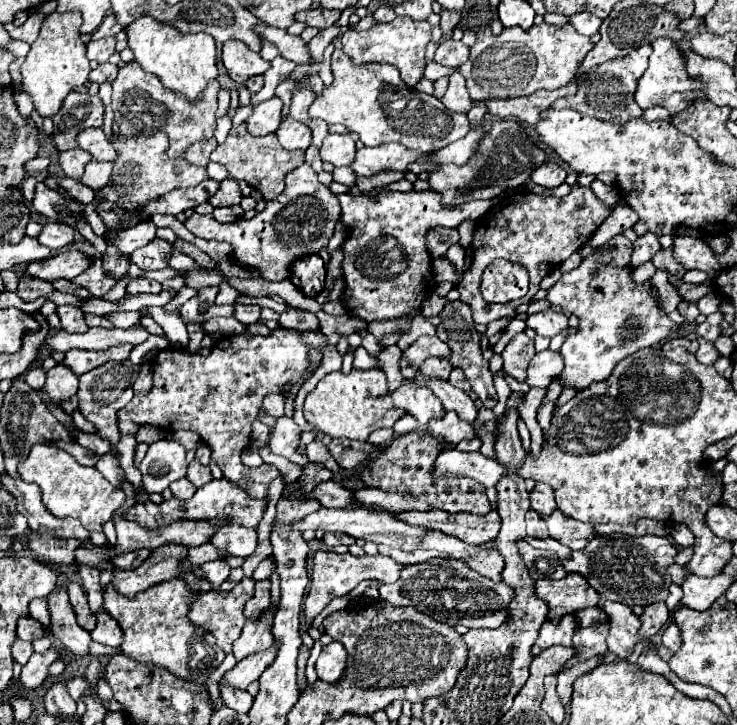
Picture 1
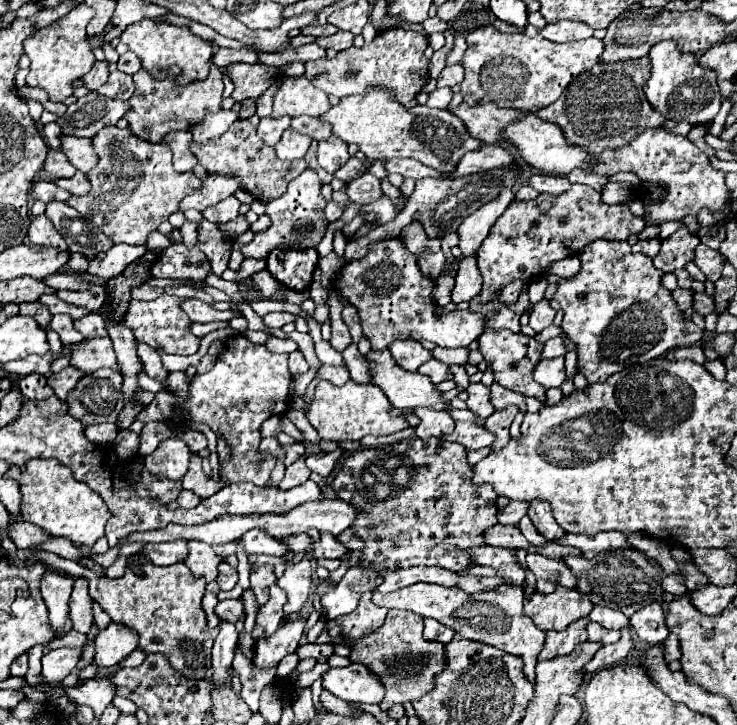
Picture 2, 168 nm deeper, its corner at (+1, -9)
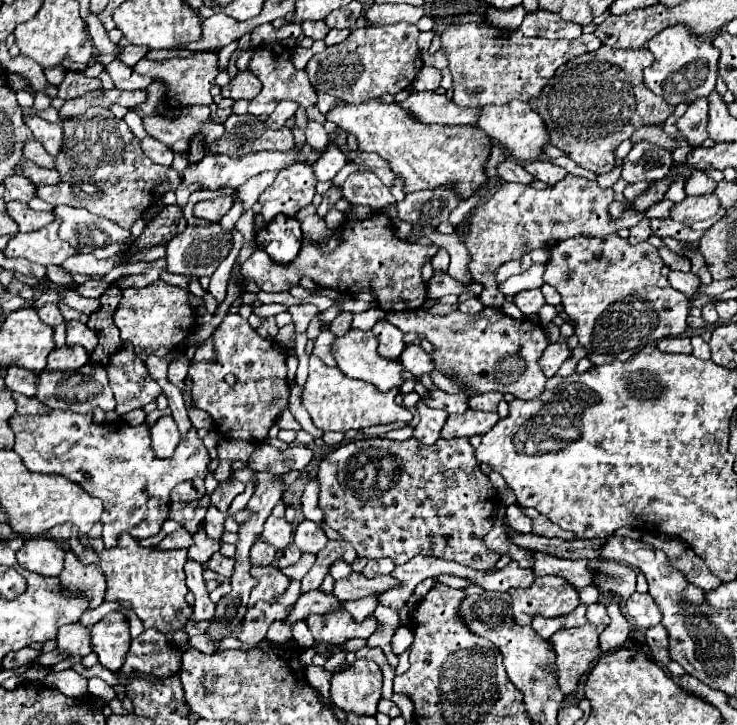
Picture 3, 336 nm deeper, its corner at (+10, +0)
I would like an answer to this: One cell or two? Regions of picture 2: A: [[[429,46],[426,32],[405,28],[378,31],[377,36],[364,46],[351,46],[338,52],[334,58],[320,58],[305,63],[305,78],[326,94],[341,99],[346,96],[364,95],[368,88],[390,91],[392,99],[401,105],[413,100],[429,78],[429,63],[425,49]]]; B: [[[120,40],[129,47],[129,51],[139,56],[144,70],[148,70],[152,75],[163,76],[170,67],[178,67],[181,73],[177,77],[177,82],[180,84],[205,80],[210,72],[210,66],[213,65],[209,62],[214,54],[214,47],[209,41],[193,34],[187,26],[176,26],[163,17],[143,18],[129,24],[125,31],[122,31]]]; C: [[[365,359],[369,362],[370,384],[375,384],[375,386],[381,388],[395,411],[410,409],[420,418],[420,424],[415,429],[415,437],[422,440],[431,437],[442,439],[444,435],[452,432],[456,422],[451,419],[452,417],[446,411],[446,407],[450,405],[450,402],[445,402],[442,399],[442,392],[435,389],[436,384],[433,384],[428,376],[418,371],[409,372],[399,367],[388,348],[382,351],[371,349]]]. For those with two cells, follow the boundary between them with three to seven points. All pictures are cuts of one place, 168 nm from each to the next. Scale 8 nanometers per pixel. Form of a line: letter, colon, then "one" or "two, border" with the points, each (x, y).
A: one
B: one
C: two, border (445, 410), (431, 406), (419, 406), (413, 411)

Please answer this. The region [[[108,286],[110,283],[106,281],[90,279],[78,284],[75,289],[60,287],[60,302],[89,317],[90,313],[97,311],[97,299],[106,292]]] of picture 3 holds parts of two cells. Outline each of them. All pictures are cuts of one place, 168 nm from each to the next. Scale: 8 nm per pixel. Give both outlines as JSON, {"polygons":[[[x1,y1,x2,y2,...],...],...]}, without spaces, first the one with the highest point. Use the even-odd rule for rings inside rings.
{"polygons":[[[90,279,88,281,84,281,84,283,78,284,75,290,79,295,82,295,82,297,97,300,106,292,108,286,110,286,110,283,107,283,106,281]],[[60,287,60,302,76,311,80,311,80,313,87,315,87,317,93,311,97,311,98,308,97,300,82,297,71,287]]]}

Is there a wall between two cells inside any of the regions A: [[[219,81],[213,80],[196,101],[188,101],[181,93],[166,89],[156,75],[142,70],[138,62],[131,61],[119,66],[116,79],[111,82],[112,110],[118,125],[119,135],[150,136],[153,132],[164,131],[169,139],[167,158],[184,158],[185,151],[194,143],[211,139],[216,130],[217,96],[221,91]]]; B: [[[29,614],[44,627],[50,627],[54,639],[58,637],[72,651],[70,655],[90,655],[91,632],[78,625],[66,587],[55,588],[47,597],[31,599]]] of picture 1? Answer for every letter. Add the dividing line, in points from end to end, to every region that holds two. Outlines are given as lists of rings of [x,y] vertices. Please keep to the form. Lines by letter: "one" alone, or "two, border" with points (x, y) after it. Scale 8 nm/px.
A: one
B: two, border (47, 597), (48, 612), (50, 626)

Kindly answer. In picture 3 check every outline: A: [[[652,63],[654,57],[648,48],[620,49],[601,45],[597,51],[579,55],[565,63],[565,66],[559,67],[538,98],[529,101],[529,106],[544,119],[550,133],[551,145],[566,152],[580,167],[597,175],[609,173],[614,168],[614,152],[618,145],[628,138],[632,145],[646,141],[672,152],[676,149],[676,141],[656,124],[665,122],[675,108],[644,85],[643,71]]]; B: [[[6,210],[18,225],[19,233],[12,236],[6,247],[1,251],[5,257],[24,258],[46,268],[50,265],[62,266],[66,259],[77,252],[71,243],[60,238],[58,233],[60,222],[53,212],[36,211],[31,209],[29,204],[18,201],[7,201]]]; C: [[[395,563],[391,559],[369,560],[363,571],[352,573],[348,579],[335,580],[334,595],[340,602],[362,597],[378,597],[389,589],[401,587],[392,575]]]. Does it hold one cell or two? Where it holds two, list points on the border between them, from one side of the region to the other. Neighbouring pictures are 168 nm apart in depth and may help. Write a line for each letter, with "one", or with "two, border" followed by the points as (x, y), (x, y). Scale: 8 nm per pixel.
A: two, border (655, 125), (644, 124), (629, 138)
B: two, border (56, 220), (52, 220), (37, 230), (19, 232)
C: two, border (358, 573), (362, 573), (367, 577), (388, 574)

